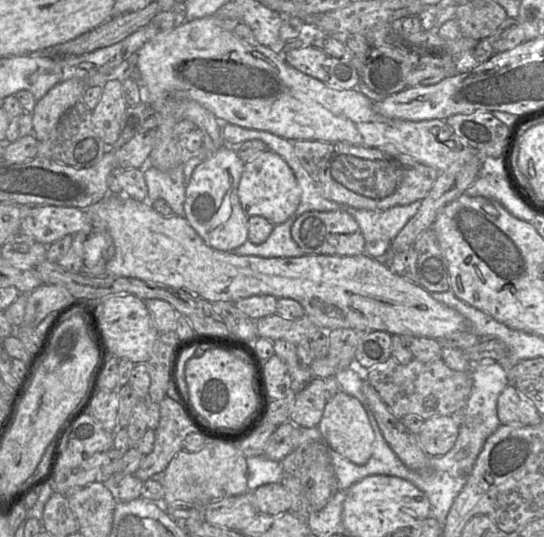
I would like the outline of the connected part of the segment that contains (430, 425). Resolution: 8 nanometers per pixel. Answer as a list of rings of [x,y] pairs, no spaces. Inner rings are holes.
[[[436,416],[424,421],[418,442],[430,457],[449,452],[458,438],[459,420],[455,416]]]

